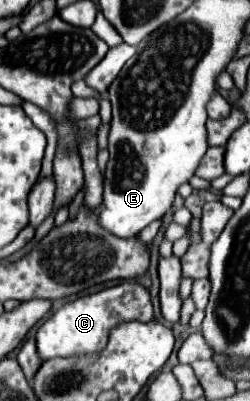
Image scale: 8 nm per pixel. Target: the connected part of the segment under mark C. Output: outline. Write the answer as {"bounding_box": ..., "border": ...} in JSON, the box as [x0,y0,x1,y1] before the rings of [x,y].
{"bounding_box":[36,280,152,360],"border":[[[134,280],[104,288],[100,292],[80,296],[72,302],[66,302],[60,310],[56,310],[52,316],[48,316],[42,326],[36,332],[36,344],[38,354],[42,360],[56,358],[56,356],[74,356],[82,352],[96,352],[106,346],[108,332],[114,324],[126,322],[126,320],[140,320],[148,322],[152,320],[152,302],[144,286],[136,284]]]}

